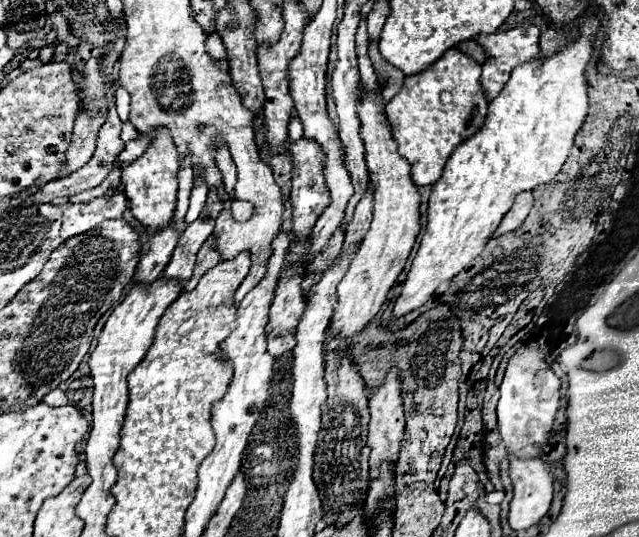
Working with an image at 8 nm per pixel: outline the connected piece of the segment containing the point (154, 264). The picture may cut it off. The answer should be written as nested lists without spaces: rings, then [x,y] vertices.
[[[173,223],[169,227],[165,227],[165,229],[161,229],[159,233],[153,233],[149,237],[151,249],[139,261],[133,283],[149,287],[163,273],[163,269],[169,265],[177,241],[179,241],[179,231],[173,229]]]

